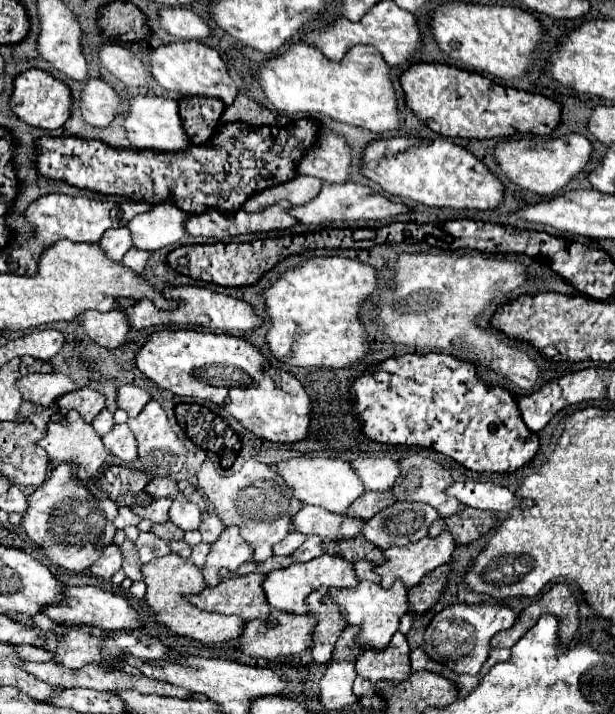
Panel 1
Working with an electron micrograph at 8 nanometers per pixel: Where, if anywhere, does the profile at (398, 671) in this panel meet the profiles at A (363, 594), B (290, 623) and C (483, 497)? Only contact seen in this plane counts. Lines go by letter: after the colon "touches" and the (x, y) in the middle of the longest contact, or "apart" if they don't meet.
A: touches (385, 646)
B: apart
C: apart

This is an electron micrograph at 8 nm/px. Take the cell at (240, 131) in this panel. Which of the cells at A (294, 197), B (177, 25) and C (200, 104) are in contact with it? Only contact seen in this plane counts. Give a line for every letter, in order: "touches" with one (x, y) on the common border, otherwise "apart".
A: touches (267, 188)
B: apart
C: touches (208, 139)

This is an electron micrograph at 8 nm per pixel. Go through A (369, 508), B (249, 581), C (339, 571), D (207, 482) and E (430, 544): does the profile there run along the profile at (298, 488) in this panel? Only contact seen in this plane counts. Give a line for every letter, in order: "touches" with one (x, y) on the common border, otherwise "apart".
A: touches (352, 502)
B: apart
C: apart
D: touches (288, 487)
E: apart

